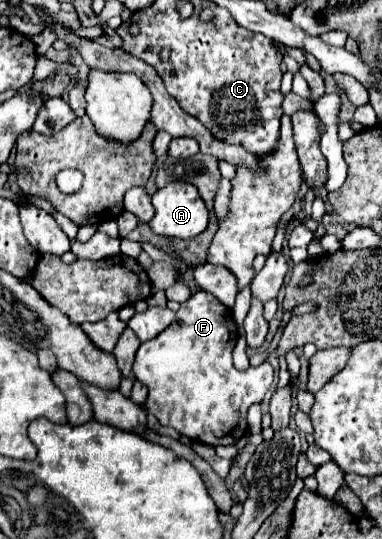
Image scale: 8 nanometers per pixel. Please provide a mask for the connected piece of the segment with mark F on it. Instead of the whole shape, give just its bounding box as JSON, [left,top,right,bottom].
[133,292,273,446]

